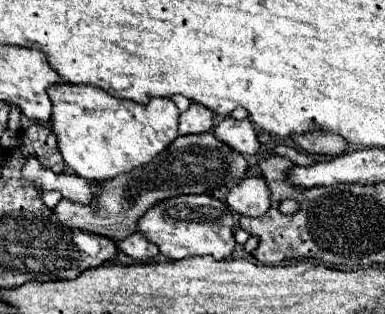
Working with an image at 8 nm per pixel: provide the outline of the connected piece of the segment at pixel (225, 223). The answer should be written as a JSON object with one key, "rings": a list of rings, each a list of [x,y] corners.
{"rings":[[[208,194],[176,196],[158,202],[138,218],[138,232],[156,244],[160,252],[170,260],[182,260],[188,256],[212,256],[224,260],[230,258],[236,246],[234,220],[228,206]]]}

